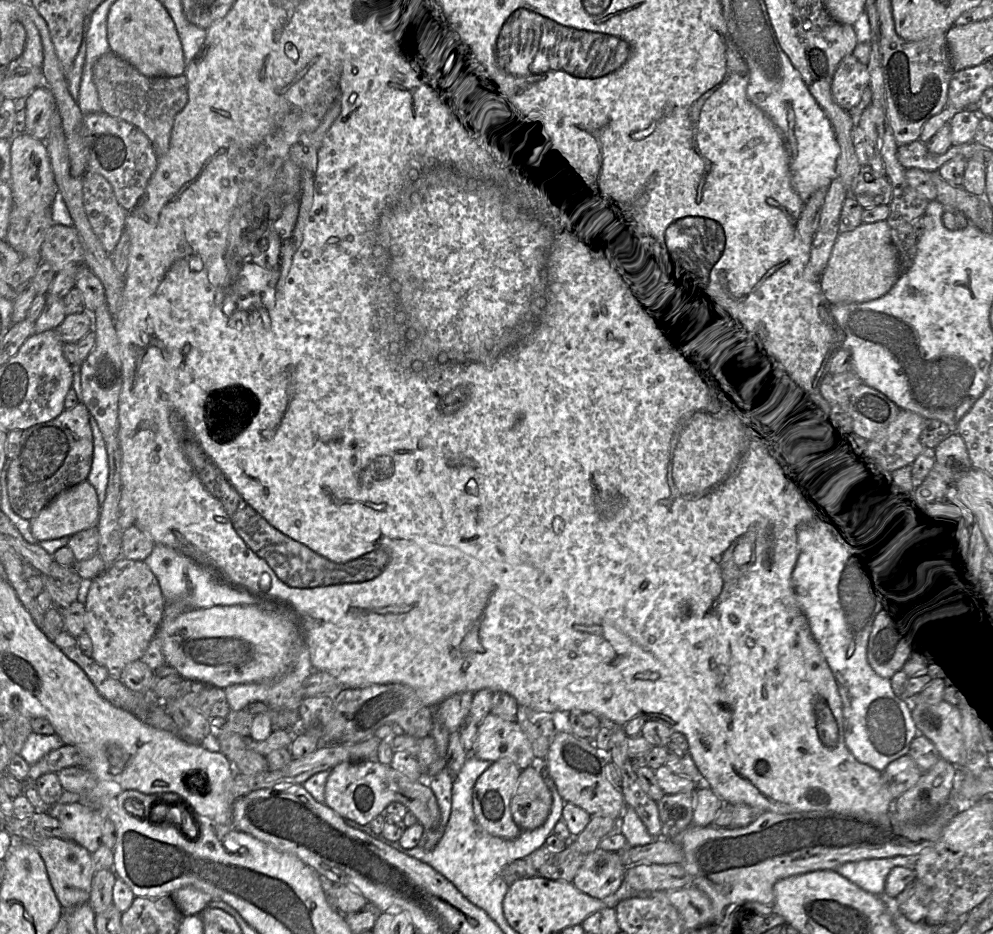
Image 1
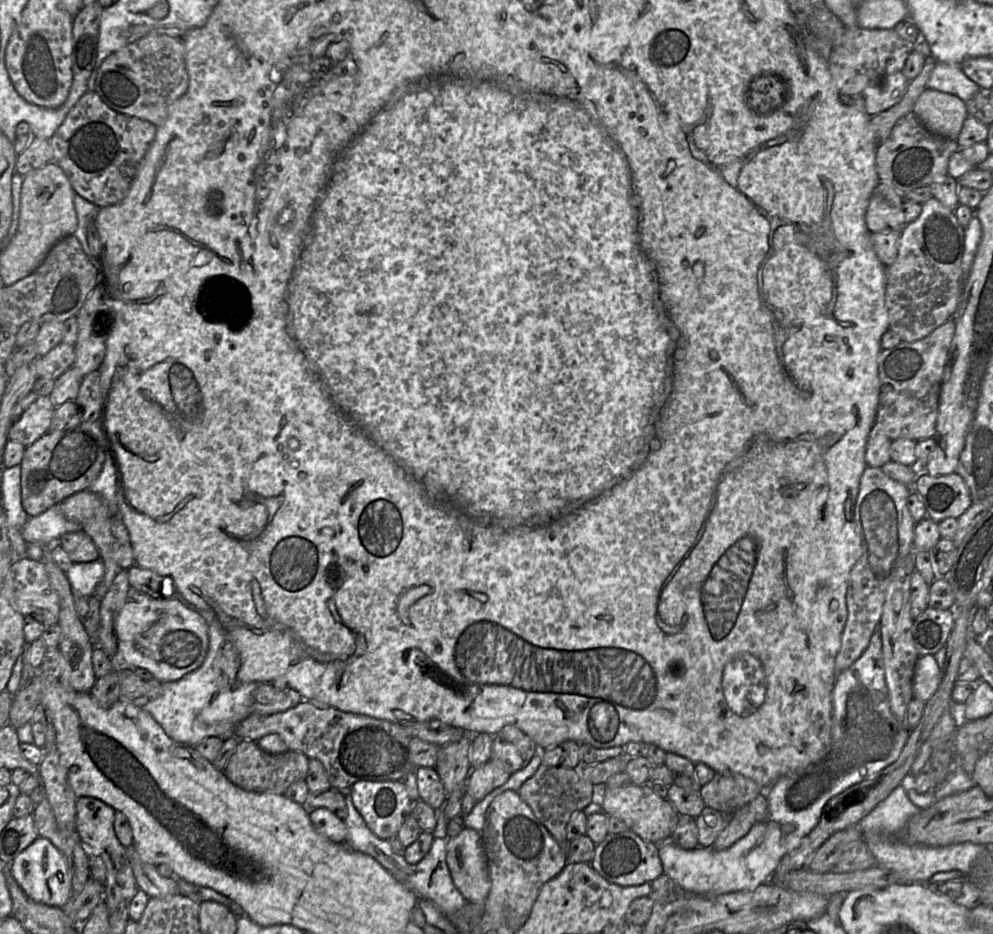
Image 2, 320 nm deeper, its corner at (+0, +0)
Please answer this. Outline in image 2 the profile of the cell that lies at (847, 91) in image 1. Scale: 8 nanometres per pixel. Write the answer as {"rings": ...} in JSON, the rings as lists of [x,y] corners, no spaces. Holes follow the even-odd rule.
{"rings":[[[846,28],[842,43],[832,50],[827,63],[834,85],[843,102],[854,105],[869,117],[889,109],[905,94],[909,81],[902,70],[913,44],[901,38],[893,29]]]}

